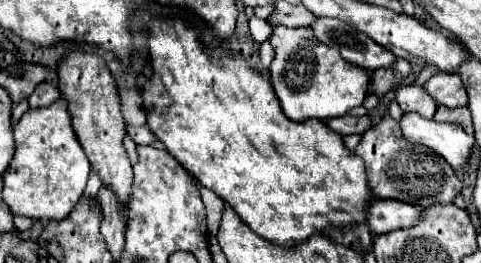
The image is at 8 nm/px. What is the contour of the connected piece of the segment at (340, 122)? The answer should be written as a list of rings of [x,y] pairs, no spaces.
[[[355,116],[334,117],[325,120],[325,124],[329,128],[333,128],[333,132],[337,132],[341,136],[363,134],[365,130],[371,128],[371,116],[361,116],[361,118],[355,118]]]

